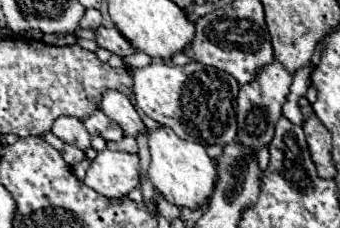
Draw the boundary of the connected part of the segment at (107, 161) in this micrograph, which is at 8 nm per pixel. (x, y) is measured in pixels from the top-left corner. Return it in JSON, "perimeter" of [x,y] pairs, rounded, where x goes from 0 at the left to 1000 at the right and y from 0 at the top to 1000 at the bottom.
{"perimeter":[[[300,662],[271,706],[247,803],[306,864],[353,864],[412,811],[406,680]]]}

